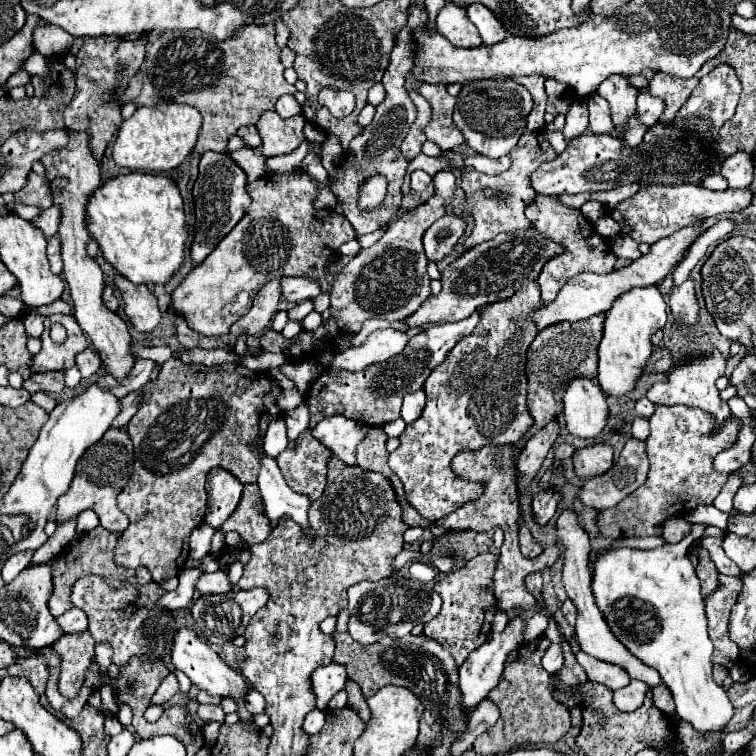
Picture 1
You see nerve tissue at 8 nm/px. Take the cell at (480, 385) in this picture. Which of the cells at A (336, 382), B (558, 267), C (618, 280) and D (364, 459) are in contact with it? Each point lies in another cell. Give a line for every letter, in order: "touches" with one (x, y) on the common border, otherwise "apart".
A: touches (452, 348)
B: touches (540, 292)
C: touches (530, 317)
D: touches (394, 472)

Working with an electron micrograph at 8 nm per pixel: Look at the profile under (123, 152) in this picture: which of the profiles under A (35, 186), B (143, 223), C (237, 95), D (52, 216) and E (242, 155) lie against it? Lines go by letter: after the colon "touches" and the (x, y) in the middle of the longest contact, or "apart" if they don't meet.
A: apart
B: touches (148, 172)
C: touches (185, 104)
D: apart
E: apart

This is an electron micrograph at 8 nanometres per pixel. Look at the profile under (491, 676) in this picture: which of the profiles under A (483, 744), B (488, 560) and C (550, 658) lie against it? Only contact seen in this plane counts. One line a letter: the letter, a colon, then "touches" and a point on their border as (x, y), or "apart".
A: touches (503, 668)
B: touches (475, 648)
C: apart

